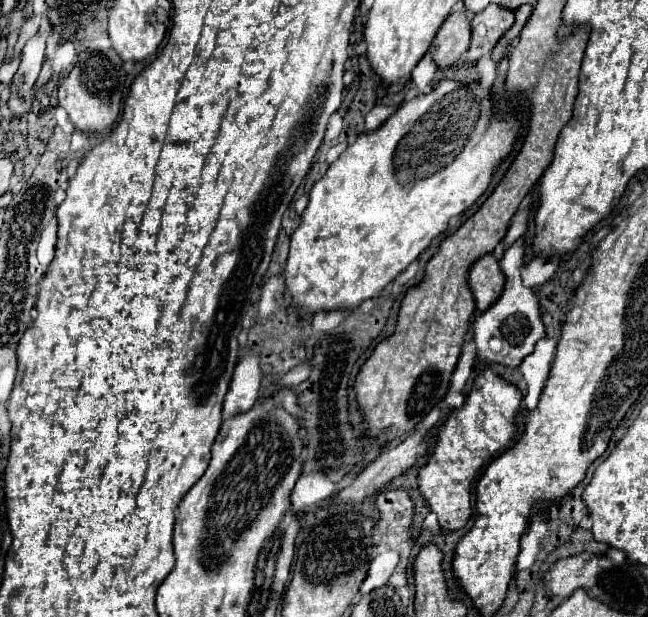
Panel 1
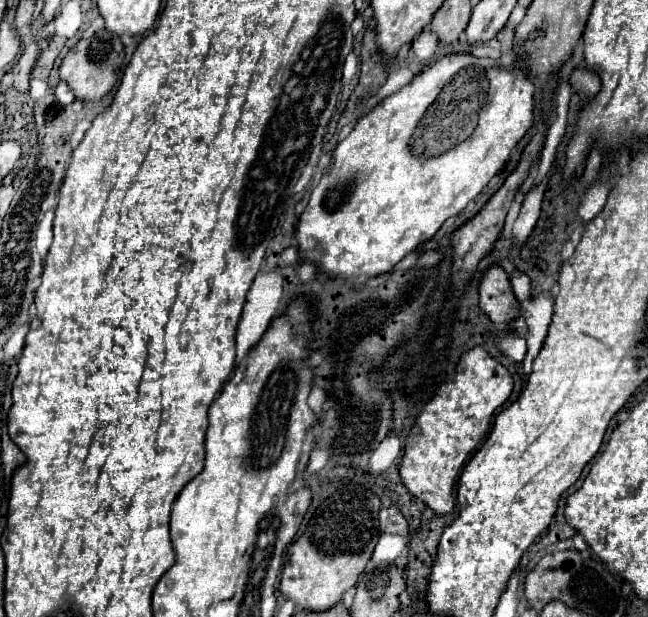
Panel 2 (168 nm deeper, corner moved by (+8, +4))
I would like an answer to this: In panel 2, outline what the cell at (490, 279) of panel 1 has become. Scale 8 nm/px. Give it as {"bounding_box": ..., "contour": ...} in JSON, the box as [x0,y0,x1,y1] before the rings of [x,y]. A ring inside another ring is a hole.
{"bounding_box":[478,265,518,325],"contour":[[[500,265],[488,267],[480,281],[480,301],[478,307],[492,323],[508,325],[518,313],[518,303],[514,299],[508,273]]]}

